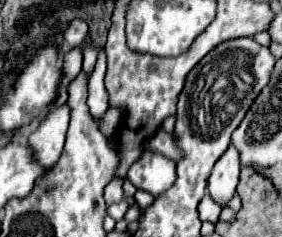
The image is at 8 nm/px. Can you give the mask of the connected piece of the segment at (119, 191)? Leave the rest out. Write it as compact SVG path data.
M115 178L105 187L103 197L107 207L111 204L118 203L125 198L122 186L123 180Z

